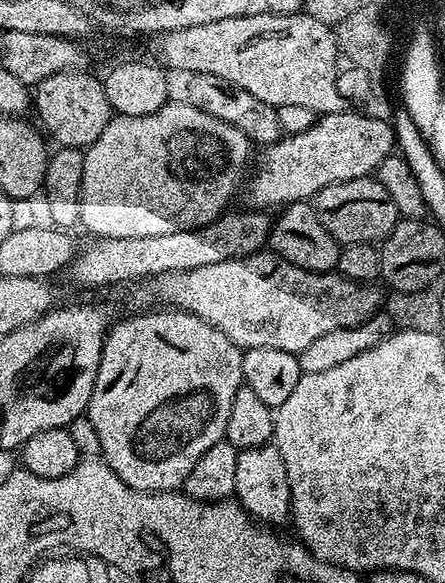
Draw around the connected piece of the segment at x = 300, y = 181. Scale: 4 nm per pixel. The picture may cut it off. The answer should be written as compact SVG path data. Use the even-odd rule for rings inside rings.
M346 109L320 116L301 133L285 135L277 142L268 144L262 151L265 152L257 163L257 172L249 183L248 206L253 209L277 209L282 205L312 200L313 196L319 193L319 189L327 185L372 176L379 164L387 156L394 154L395 142L390 120L367 117L362 115L360 110Z

